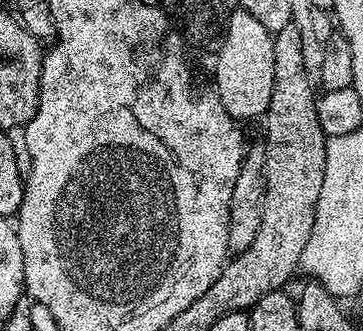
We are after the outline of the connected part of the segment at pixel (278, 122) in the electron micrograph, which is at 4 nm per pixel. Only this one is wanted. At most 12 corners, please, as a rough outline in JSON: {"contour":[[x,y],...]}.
{"contour":[[274,33],[265,214],[211,310],[288,287],[325,182],[301,34]]}

